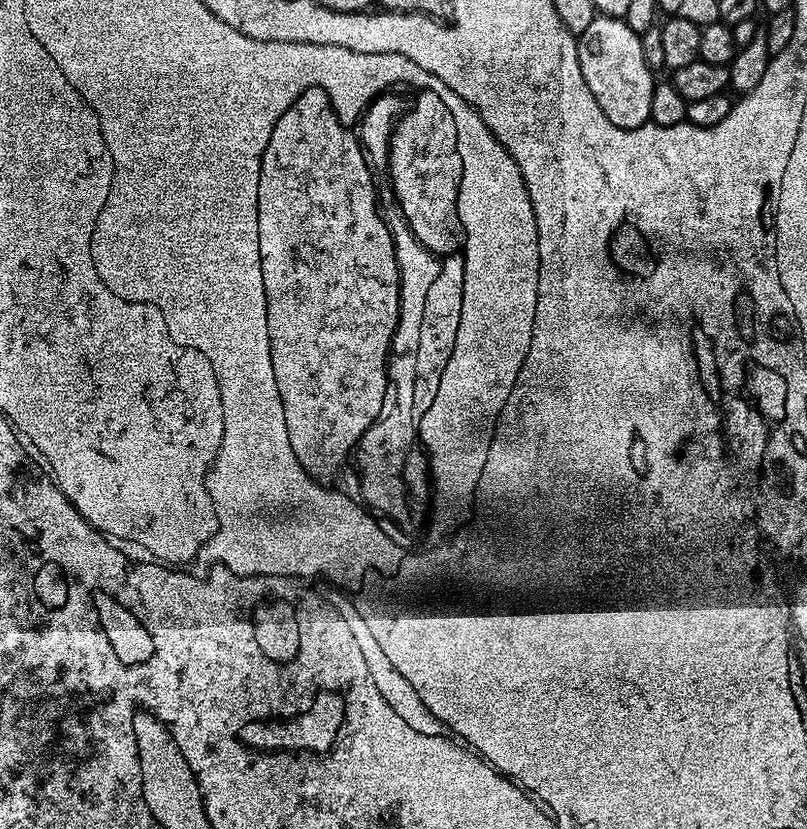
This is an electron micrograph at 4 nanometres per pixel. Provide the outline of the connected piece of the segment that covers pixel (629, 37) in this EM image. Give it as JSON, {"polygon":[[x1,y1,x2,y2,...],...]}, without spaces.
{"polygon":[[598,14,576,41,582,78,586,78,590,94,594,94,594,102,602,106,602,114,619,128,640,128,650,121,654,77,648,69,648,56,640,40,643,40,641,33,630,30,621,17]]}

